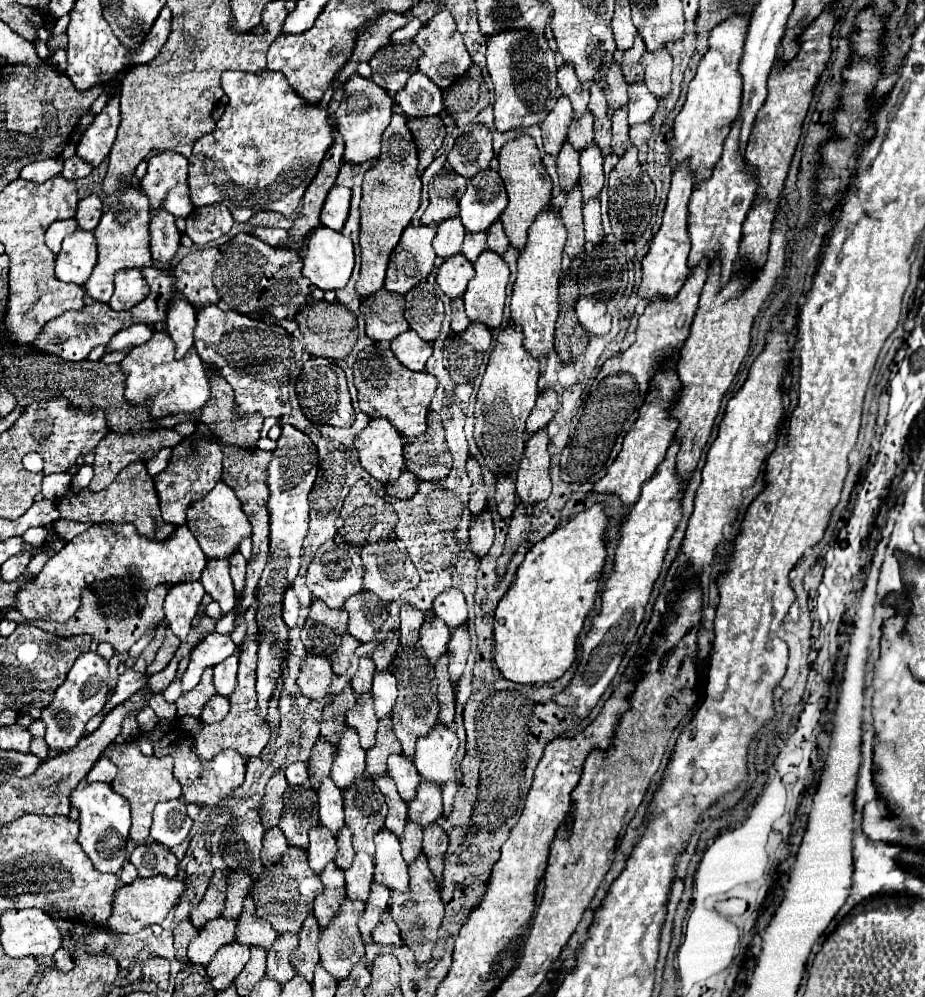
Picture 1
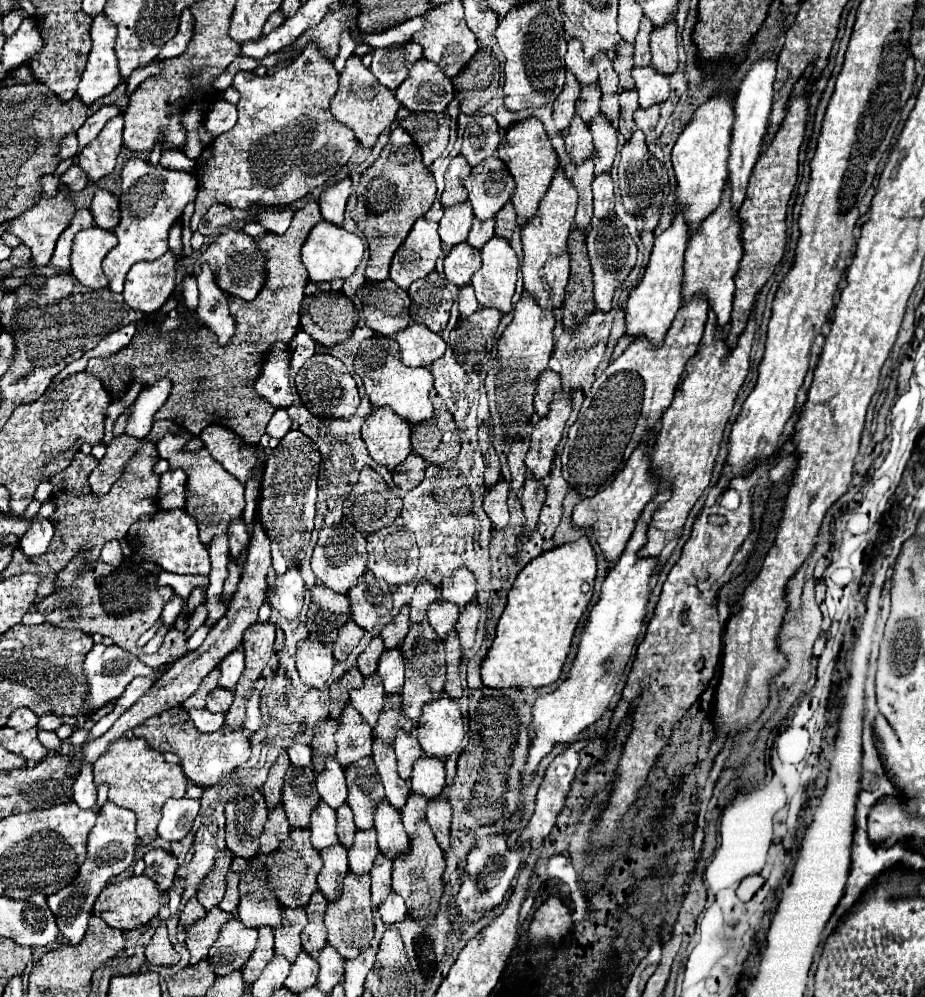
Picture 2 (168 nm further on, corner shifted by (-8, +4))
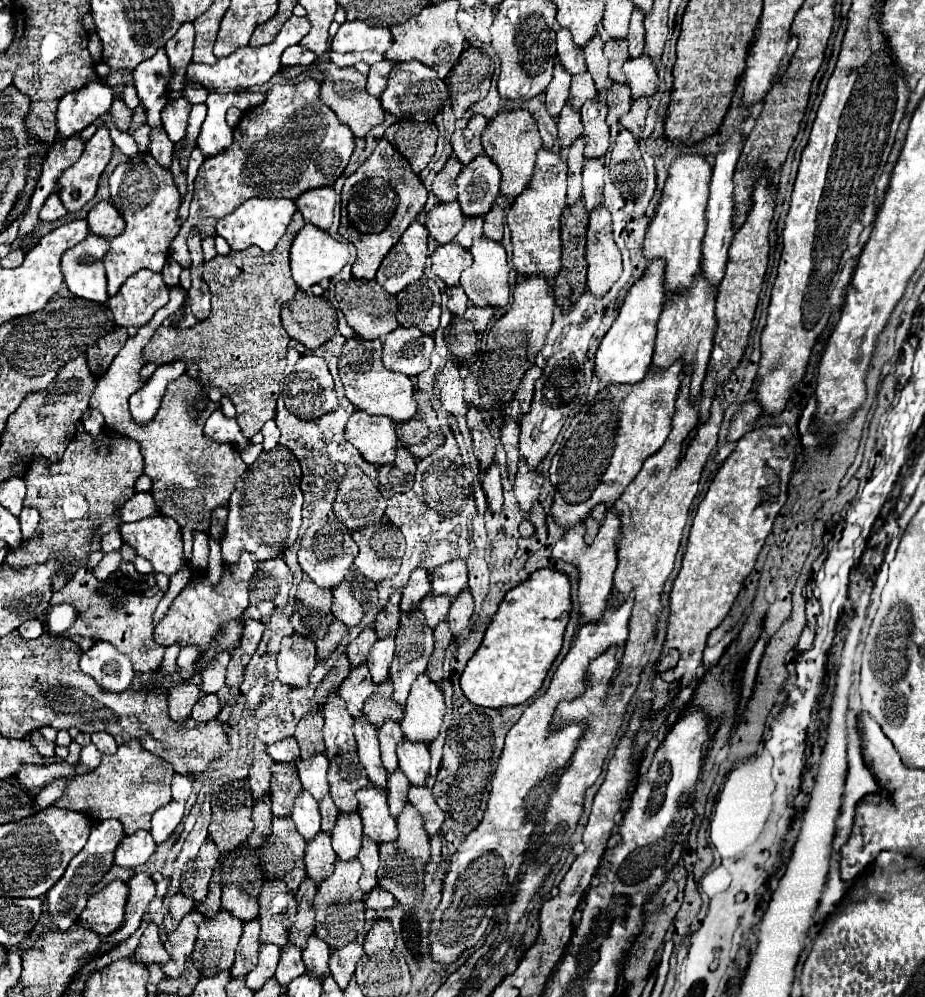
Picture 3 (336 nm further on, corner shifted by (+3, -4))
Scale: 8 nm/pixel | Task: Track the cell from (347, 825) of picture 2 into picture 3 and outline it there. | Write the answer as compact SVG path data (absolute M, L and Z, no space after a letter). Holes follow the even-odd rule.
M325 794L325 796L321 798L321 802L319 802L319 812L321 812L321 830L331 832L335 820L337 820L337 816L339 816L339 810L337 810L337 806L335 806L335 802L333 802L333 798L331 798L329 794Z

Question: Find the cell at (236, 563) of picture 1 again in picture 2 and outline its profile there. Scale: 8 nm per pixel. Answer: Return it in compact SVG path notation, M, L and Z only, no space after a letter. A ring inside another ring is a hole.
M236 520L236 524L232 524L230 532L228 532L228 540L230 540L230 556L238 562L244 560L244 554L248 550L248 542L250 542L250 534L246 532L246 526L242 520Z

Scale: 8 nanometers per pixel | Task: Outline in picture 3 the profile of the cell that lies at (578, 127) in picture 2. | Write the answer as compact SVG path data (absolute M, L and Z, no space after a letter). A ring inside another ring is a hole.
M565 104L565 108L561 110L559 114L559 120L557 120L557 126L559 126L559 140L561 140L561 148L567 148L577 136L583 134L583 124L581 124L581 114Z

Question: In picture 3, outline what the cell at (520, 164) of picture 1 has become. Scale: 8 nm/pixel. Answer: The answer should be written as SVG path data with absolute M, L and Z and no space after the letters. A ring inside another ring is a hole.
M525 108L501 110L483 130L481 142L483 142L485 154L499 166L503 174L501 194L509 196L509 200L515 200L523 192L525 182L529 182L529 176L533 174L533 168L535 168L535 154L543 146L543 140L539 136L539 130L531 112Z

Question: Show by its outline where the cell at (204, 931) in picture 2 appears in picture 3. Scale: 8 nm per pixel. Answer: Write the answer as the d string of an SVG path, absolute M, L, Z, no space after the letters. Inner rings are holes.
M191 910L181 920L181 924L177 926L177 930L171 932L171 934L167 934L163 946L165 946L165 950L169 952L171 958L169 958L169 962L165 962L161 966L161 970L165 972L165 976L181 976L183 964L185 964L185 960L193 952L193 944L195 944L195 938L197 938L197 924L201 920L203 920L201 912Z

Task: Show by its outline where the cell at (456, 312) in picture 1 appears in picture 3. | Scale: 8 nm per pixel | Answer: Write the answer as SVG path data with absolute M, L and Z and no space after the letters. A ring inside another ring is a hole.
M451 286L451 288L447 288L447 296L449 296L447 306L449 306L449 310L451 310L455 316L459 316L461 312L465 312L465 308L467 308L467 296L465 296L465 292L463 292L461 286Z

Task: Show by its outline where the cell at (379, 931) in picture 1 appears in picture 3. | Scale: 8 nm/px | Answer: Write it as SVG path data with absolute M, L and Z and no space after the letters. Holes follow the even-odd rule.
M375 886L369 894L367 894L367 908L373 908L373 910L385 910L385 908L391 908L395 904L395 898L391 892L387 892L385 888L381 886Z

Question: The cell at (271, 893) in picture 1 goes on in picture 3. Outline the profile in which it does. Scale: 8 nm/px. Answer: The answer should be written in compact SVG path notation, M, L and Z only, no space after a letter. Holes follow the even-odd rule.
M275 818L273 832L259 848L257 856L263 862L265 878L285 880L287 888L295 892L305 878L305 840L295 830L291 818Z

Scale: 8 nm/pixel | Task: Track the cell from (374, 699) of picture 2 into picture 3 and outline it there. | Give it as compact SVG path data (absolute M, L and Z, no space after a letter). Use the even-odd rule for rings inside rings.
M361 664L359 668L351 668L349 676L339 686L339 696L345 700L351 716L361 716L363 714L361 712L363 702L369 696L373 696L373 692L375 692L375 684L369 676L367 664Z

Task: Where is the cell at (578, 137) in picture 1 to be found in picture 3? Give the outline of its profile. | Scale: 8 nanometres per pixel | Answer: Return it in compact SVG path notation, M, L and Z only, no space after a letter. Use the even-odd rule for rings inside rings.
M589 72L573 76L573 80L571 80L571 94L569 94L569 104L573 104L573 108L579 110L581 104L585 100L595 98L595 94L597 94L595 82L593 82L593 78L591 78Z

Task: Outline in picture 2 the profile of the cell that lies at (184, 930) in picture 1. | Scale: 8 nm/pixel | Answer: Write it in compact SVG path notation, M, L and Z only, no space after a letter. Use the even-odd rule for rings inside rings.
M192 898L192 900L184 906L184 910L182 910L182 914L180 914L180 926L178 926L178 944L180 944L180 946L184 946L186 928L192 926L196 920L200 920L200 918L204 918L204 916L206 916L206 912L204 912L204 908L200 908L200 904L198 904L196 898Z

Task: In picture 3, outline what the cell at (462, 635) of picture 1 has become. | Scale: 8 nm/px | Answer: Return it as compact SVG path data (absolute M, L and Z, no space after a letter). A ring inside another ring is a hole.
M465 588L451 604L449 608L449 614L447 614L447 622L449 622L449 628L453 632L453 636L459 636L467 624L469 624L469 618L473 614L473 596L471 592Z

